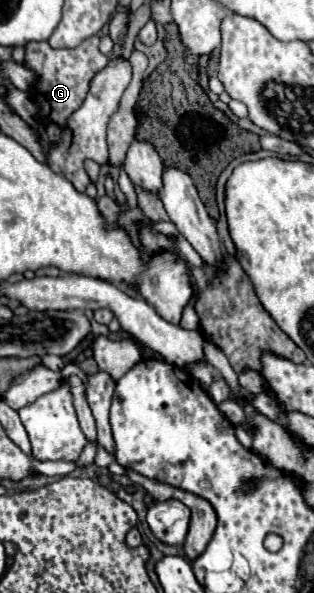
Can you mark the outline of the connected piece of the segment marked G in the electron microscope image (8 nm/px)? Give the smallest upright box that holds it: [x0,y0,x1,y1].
[24,36,108,126]

